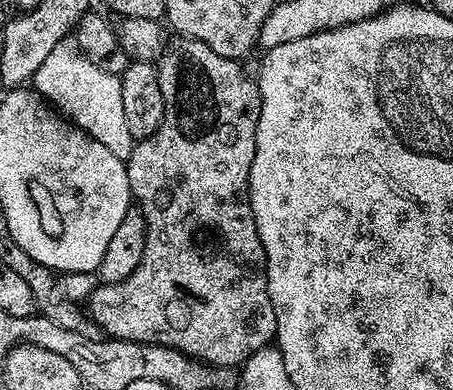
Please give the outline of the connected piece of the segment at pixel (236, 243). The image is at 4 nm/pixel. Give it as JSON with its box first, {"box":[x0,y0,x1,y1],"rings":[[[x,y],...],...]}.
{"box":[88,37,276,367],"rings":[[[174,37],[166,44],[166,50],[162,52],[162,56],[156,60],[158,68],[158,76],[160,77],[160,93],[164,93],[164,121],[160,125],[160,129],[156,129],[156,133],[152,133],[152,137],[137,140],[130,154],[130,158],[125,160],[126,172],[128,173],[128,185],[133,202],[136,204],[137,210],[142,212],[144,221],[146,222],[146,244],[144,245],[144,257],[140,261],[140,265],[136,265],[136,269],[132,273],[132,277],[124,277],[124,281],[116,281],[115,283],[102,283],[88,298],[88,314],[105,331],[107,336],[115,339],[127,339],[128,341],[136,341],[137,343],[159,343],[165,347],[174,347],[177,351],[184,352],[191,359],[199,360],[203,363],[209,363],[211,367],[238,367],[245,363],[248,357],[252,357],[252,353],[256,353],[262,347],[269,347],[276,339],[276,313],[272,309],[272,297],[268,297],[268,277],[266,276],[266,254],[264,253],[264,245],[260,241],[260,233],[256,229],[256,221],[252,213],[252,205],[250,204],[250,170],[252,169],[252,157],[256,153],[256,129],[260,121],[260,109],[262,108],[262,94],[258,92],[258,84],[253,78],[246,76],[246,71],[242,68],[243,64],[236,59],[228,57],[220,57],[220,53],[215,53],[213,49],[208,49],[208,45],[204,45],[204,41],[196,41],[195,39],[187,39],[185,37]]]}

